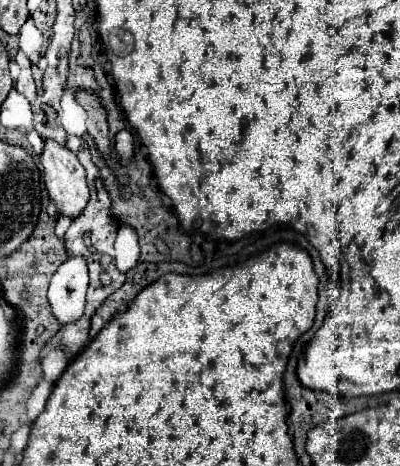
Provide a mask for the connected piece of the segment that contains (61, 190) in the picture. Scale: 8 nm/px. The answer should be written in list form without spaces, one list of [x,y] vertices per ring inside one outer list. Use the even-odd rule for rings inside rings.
[[[45,139],[41,165],[45,169],[49,199],[55,203],[57,213],[75,219],[89,201],[85,169],[75,151],[59,145],[53,139]]]

